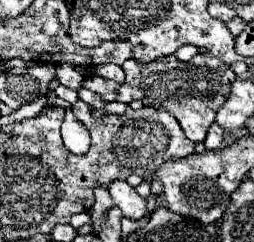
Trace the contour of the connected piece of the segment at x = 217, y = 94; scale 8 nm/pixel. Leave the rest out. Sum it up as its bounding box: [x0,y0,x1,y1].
[83,53,237,143]

